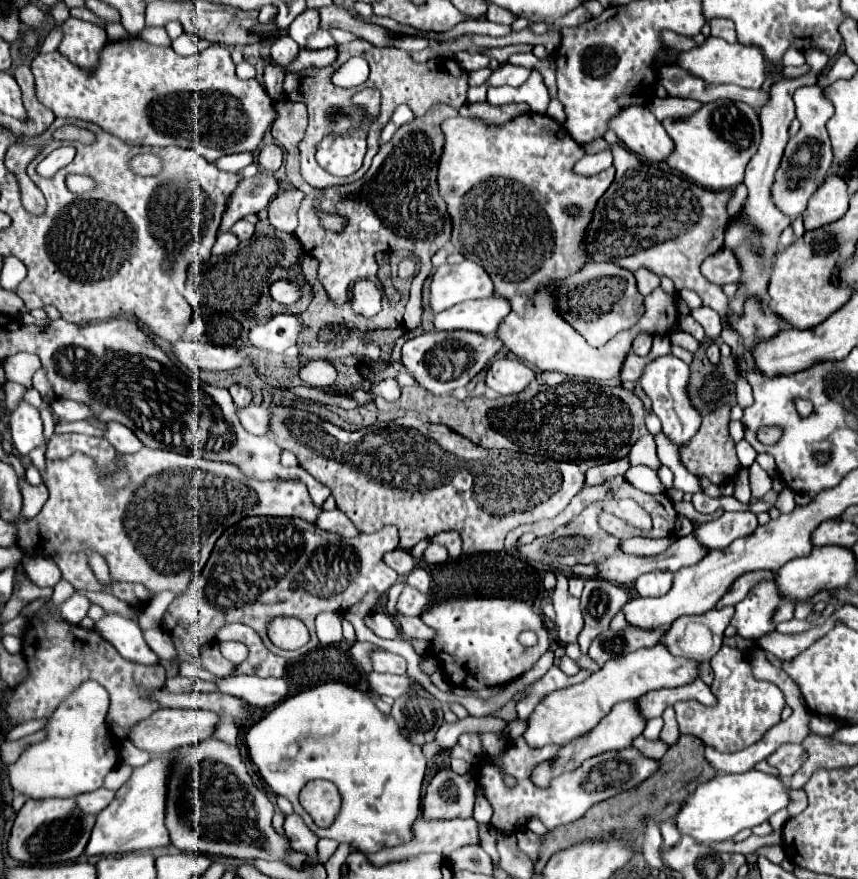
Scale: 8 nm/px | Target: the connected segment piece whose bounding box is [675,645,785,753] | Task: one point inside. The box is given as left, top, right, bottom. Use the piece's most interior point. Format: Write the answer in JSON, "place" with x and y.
{"place":[746,708]}

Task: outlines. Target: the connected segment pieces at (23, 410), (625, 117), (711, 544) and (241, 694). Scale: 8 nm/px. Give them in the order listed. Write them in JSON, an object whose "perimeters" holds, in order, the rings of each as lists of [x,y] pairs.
{"perimeters":[[[[21,399],[17,403],[17,409],[11,411],[9,427],[11,427],[13,449],[19,451],[21,455],[27,455],[31,449],[45,443],[43,421],[39,417],[39,411],[25,399]]],[[[629,105],[621,109],[609,119],[609,129],[615,131],[629,151],[649,161],[663,161],[673,151],[673,141],[645,105]]],[[[723,513],[719,519],[693,527],[695,539],[709,551],[725,549],[739,537],[753,533],[757,527],[755,513]]],[[[243,675],[231,679],[217,679],[219,691],[243,699],[255,707],[273,707],[277,701],[287,697],[287,681],[275,677],[257,677]]]]}

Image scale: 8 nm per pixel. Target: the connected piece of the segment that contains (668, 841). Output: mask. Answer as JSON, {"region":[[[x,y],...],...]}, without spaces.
{"region":[[[667,819],[667,821],[661,823],[661,835],[663,835],[663,847],[665,849],[673,847],[675,841],[681,839],[681,833],[679,833],[679,829],[677,829],[677,825],[675,825],[673,819]]]}

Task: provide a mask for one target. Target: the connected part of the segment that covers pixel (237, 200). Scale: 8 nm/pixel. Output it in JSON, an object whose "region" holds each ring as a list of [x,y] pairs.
{"region":[[[259,171],[255,177],[239,181],[237,189],[231,195],[229,207],[223,215],[221,229],[229,231],[231,225],[235,221],[239,221],[241,217],[245,217],[249,213],[263,211],[271,203],[271,199],[275,197],[277,189],[279,189],[277,177],[267,171]]]}

